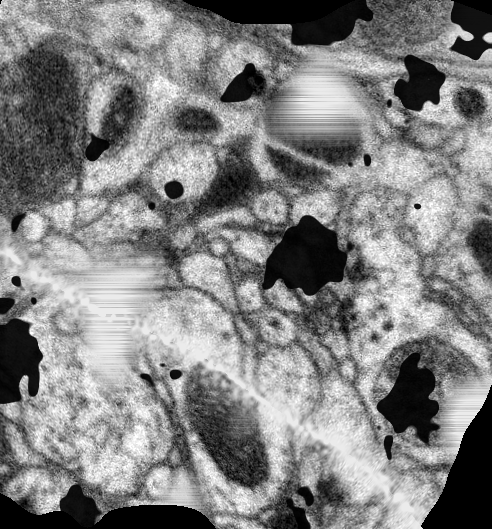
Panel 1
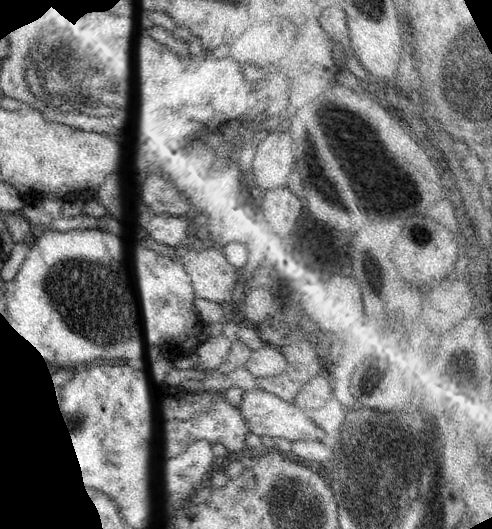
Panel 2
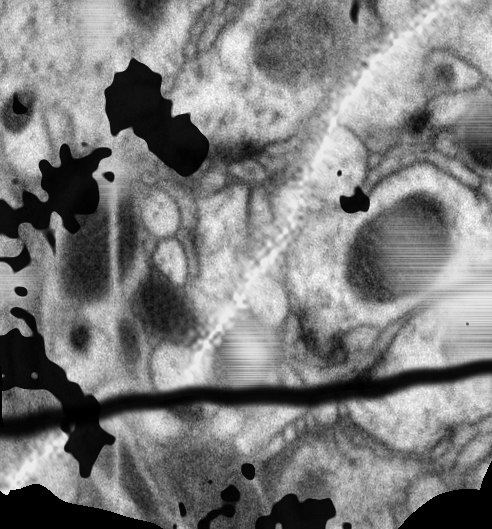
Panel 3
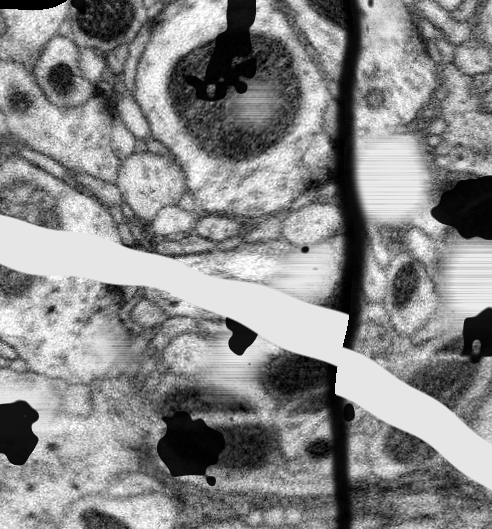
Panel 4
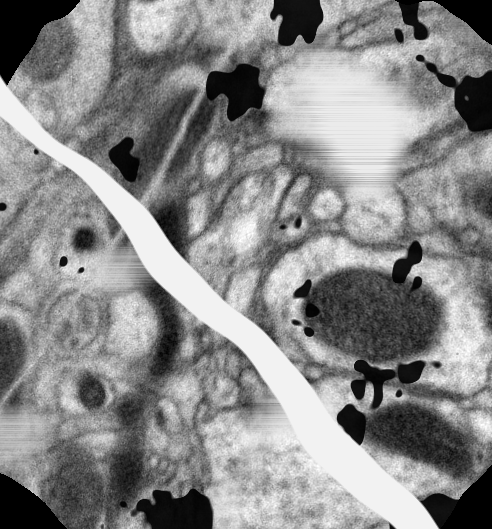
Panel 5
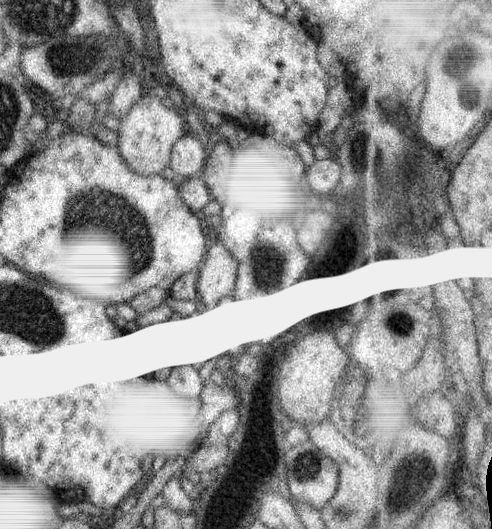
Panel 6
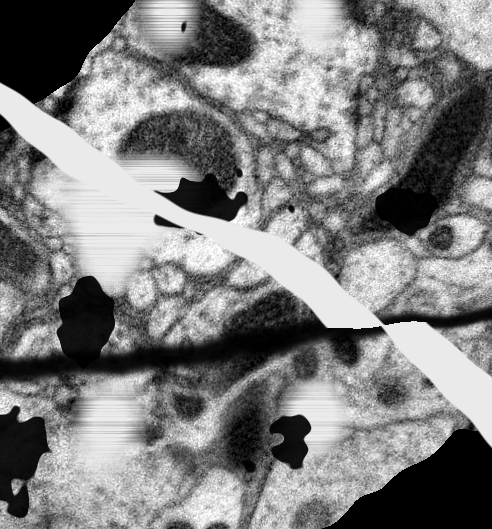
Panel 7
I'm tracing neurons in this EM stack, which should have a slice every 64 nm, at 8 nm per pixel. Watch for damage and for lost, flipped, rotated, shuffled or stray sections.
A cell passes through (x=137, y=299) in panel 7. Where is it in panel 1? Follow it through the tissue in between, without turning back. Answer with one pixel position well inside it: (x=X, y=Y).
(x=277, y=330)

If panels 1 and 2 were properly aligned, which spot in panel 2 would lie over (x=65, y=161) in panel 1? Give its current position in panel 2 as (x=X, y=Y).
(x=363, y=424)

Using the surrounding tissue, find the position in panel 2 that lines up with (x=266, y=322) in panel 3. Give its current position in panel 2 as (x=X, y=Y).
(x=226, y=295)

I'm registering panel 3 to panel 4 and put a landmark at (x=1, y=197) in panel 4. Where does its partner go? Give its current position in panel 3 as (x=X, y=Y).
(x=318, y=17)

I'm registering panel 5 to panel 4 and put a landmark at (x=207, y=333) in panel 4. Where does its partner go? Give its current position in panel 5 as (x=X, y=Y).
(x=219, y=188)

